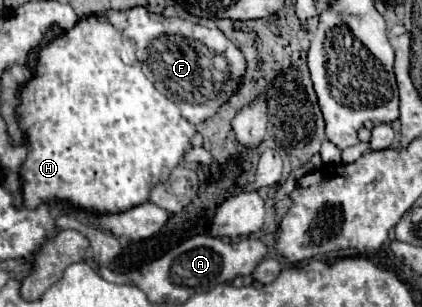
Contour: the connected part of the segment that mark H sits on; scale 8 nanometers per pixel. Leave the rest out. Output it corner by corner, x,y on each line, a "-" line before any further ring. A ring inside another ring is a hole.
89,16
81,22
77,22
71,30
67,30
63,36
59,36
57,40
53,40
51,44
41,48
39,54
39,62
37,62
37,72
33,76
33,80
29,80
23,88
21,88
21,104
19,104
19,120
21,120
21,128
27,132
27,142
29,142
29,156
25,160
25,164
21,166
21,182
23,182
23,202
27,208
35,208
41,202
47,202
51,198
59,198
65,200
77,208
85,208
85,210
93,210
97,214
103,212
123,212
131,206
143,204
149,198
149,192
157,186
167,182
171,168
175,168
177,164
183,162
183,154
191,148
189,138
195,134
195,126
189,124
181,114
179,108
167,100
161,92
155,90
155,86
145,78
145,74
141,72
137,60
135,60
135,46
133,42
123,42
123,38
117,34
117,30
103,18
97,16
-
123,50
129,52
129,64
123,60

